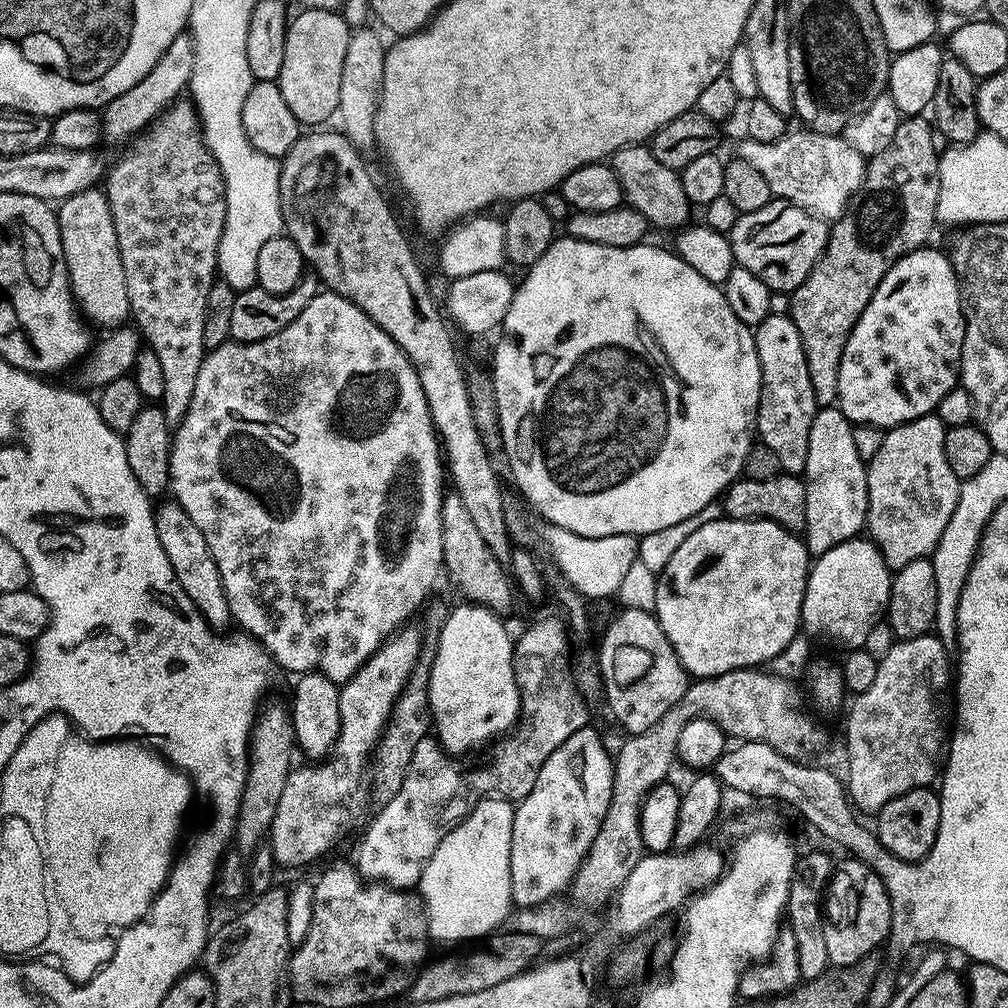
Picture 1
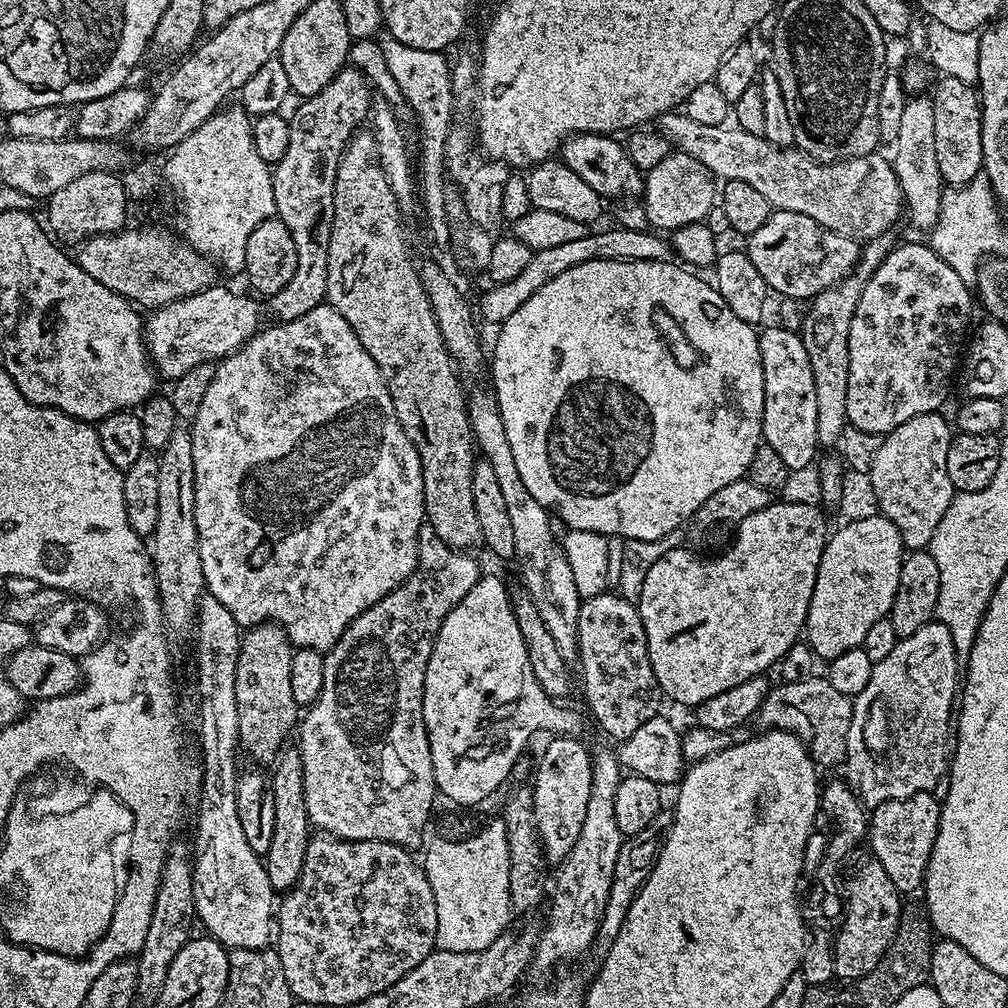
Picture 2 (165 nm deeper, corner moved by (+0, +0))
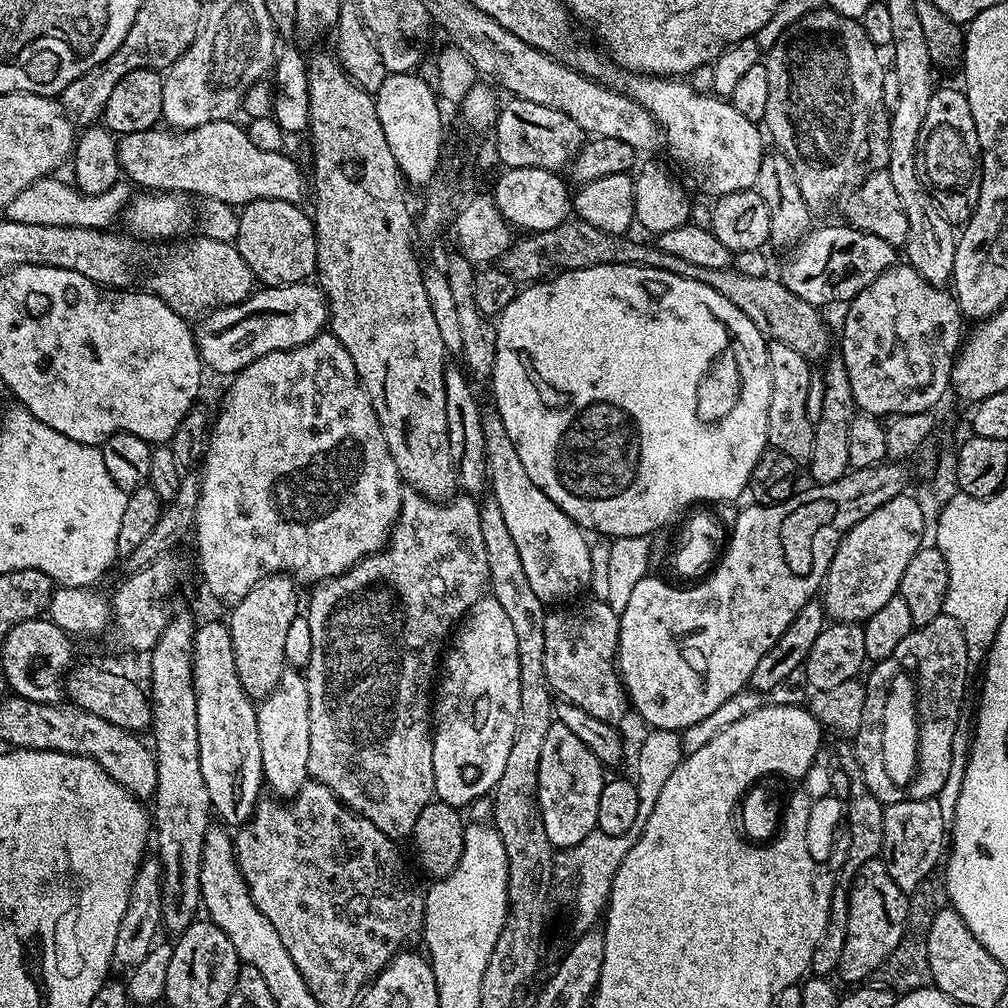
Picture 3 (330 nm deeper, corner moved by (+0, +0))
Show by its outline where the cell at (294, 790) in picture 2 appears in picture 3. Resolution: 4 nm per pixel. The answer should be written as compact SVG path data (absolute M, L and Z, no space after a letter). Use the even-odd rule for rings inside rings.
M286 670L278 678L278 686L256 709L258 741L262 752L263 783L272 787L276 798L298 795L302 786L309 783L310 766L310 690L305 673Z

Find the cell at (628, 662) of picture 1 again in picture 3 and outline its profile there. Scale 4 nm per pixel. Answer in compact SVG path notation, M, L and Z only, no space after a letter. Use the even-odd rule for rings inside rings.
M604 598L588 600L585 604L573 603L549 611L544 617L546 622L546 682L548 687L561 701L572 703L594 718L612 725L618 725L620 719L630 711L630 701L624 691L622 677L618 671L618 653L620 650L620 613L611 608Z

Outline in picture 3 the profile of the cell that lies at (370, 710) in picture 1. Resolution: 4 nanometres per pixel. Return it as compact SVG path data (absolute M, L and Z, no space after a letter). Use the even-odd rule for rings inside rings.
M415 490L405 491L400 502L400 513L396 519L396 524L392 527L392 534L388 537L387 544L373 556L367 556L364 560L359 560L353 568L348 568L341 576L334 576L331 580L326 580L315 585L316 588L312 592L312 597L308 600L308 668L306 667L306 679L308 681L308 689L310 690L310 766L308 767L308 775L313 781L322 786L326 786L331 790L347 808L357 812L359 816L366 817L370 822L374 822L374 826L378 826L378 830L382 830L382 834L391 836L393 841L400 842L400 839L411 837L414 830L415 822L418 820L419 814L422 813L424 807L431 803L436 796L436 787L434 786L434 758L432 757L432 734L433 725L430 723L430 700L428 704L428 695L434 692L434 677L438 672L438 661L442 656L442 648L440 652L440 640L447 641L450 633L459 625L460 621L472 611L472 608L478 601L485 599L486 593L489 591L488 575L490 574L490 566L486 558L486 542L482 542L482 522L480 521L480 504L477 503L470 495L456 494L447 502L439 500L428 500L422 493Z

